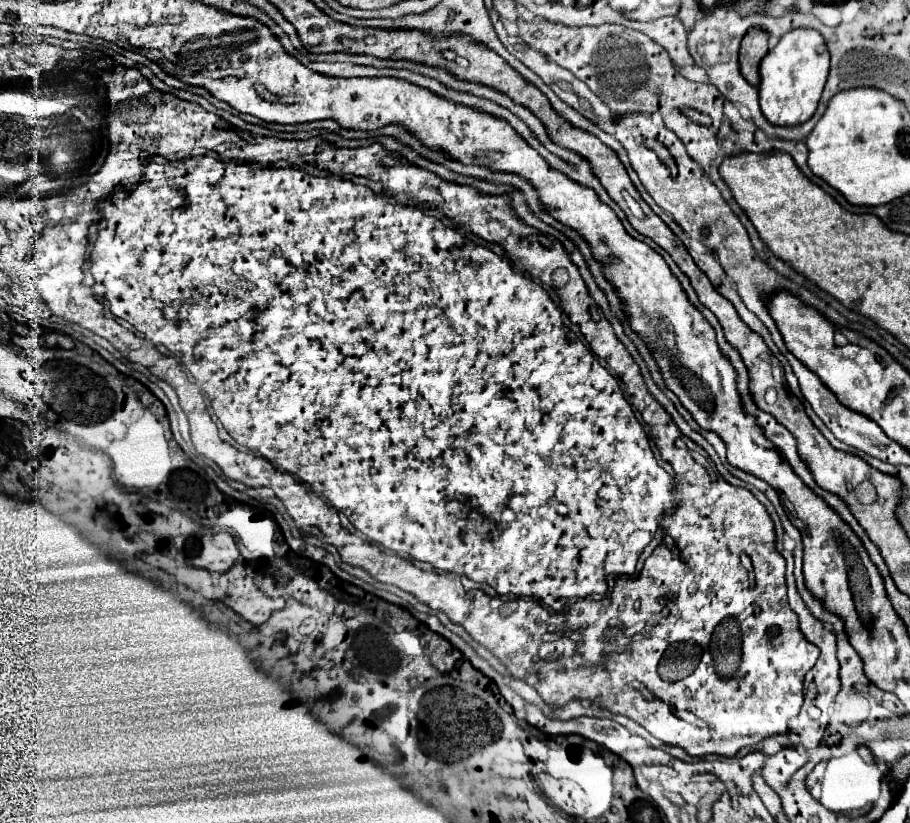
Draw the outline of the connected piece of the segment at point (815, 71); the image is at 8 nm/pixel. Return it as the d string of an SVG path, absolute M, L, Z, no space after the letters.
M794 28L784 34L774 50L760 62L760 108L776 126L796 126L806 122L818 106L822 88L828 78L830 52L824 36L812 28Z

